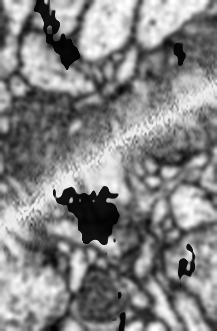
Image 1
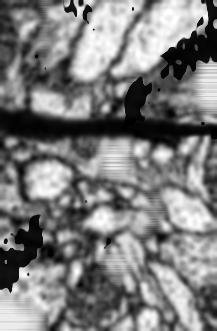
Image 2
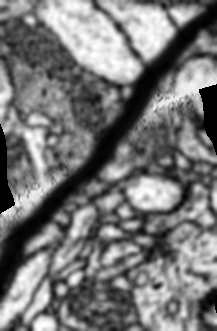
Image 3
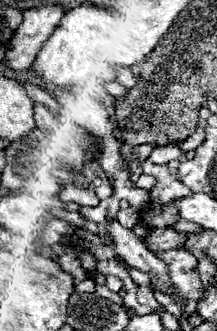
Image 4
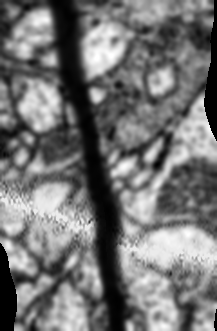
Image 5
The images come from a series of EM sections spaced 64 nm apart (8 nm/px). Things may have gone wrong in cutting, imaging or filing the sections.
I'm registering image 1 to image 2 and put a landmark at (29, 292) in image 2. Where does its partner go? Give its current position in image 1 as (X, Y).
(33, 296)

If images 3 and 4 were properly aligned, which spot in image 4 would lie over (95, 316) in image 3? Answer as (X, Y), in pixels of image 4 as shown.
(95, 320)

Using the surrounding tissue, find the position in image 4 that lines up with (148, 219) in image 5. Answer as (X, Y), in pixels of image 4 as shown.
(200, 190)

